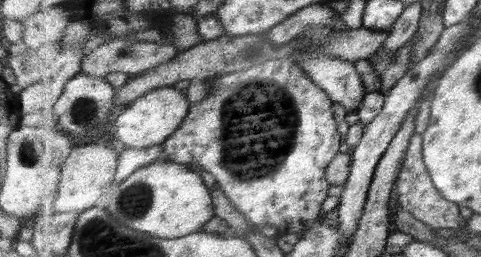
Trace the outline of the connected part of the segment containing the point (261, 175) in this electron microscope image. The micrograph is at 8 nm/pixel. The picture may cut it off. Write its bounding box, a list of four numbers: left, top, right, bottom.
[161,58,345,236]

